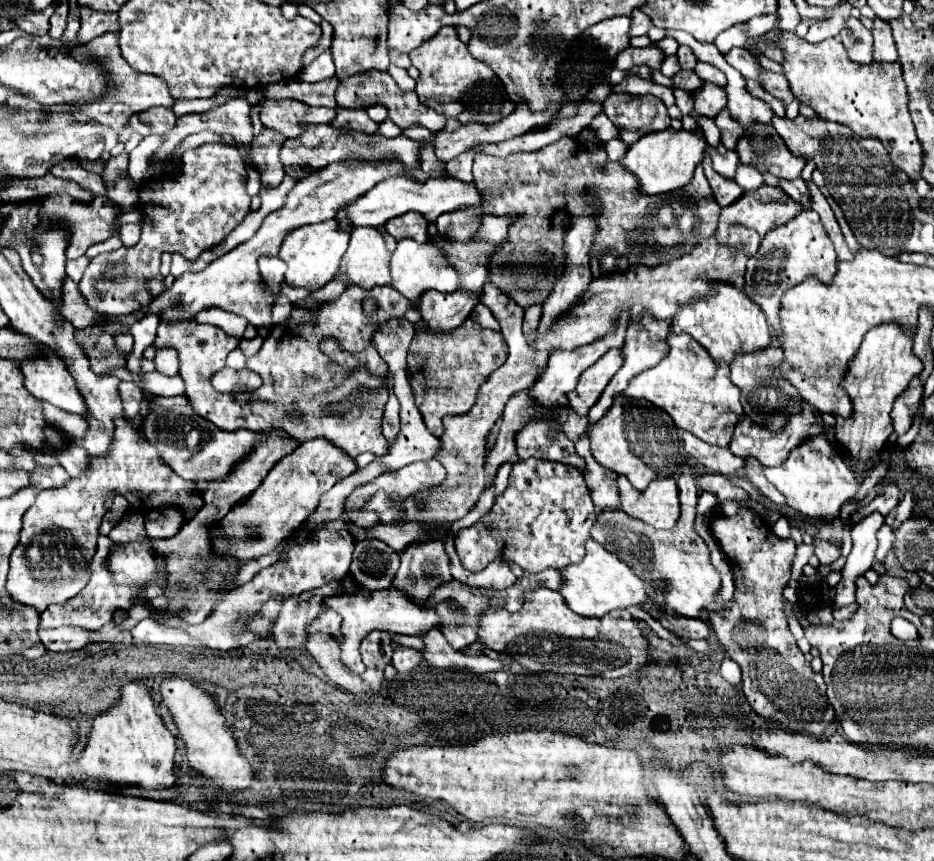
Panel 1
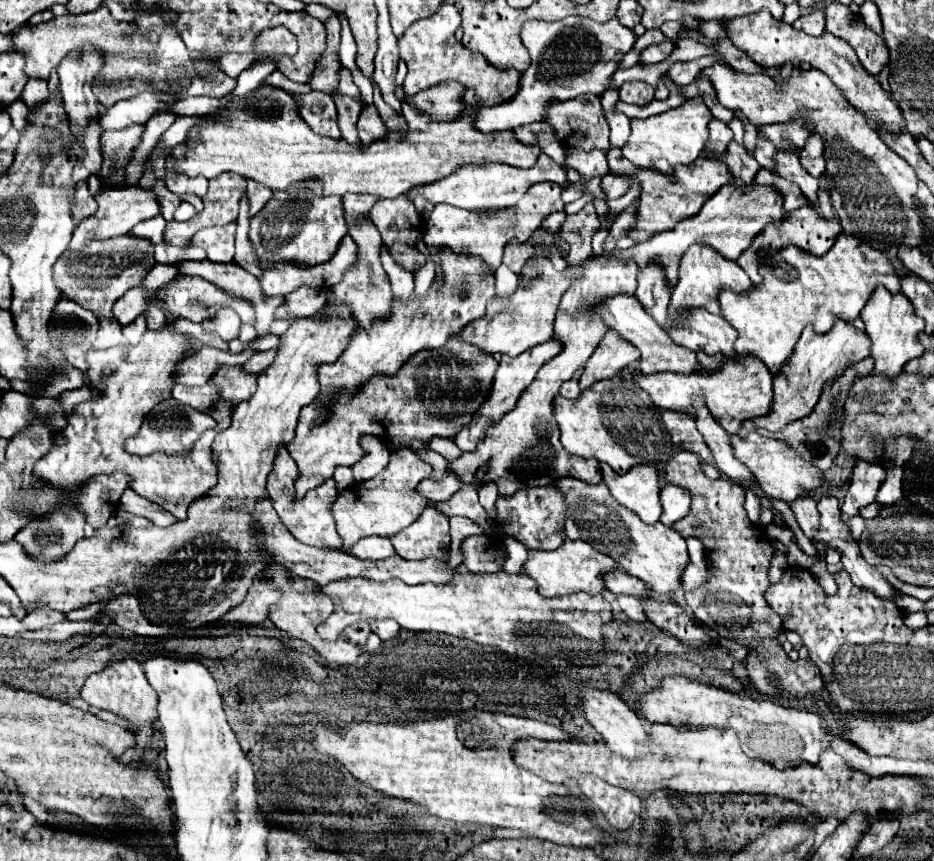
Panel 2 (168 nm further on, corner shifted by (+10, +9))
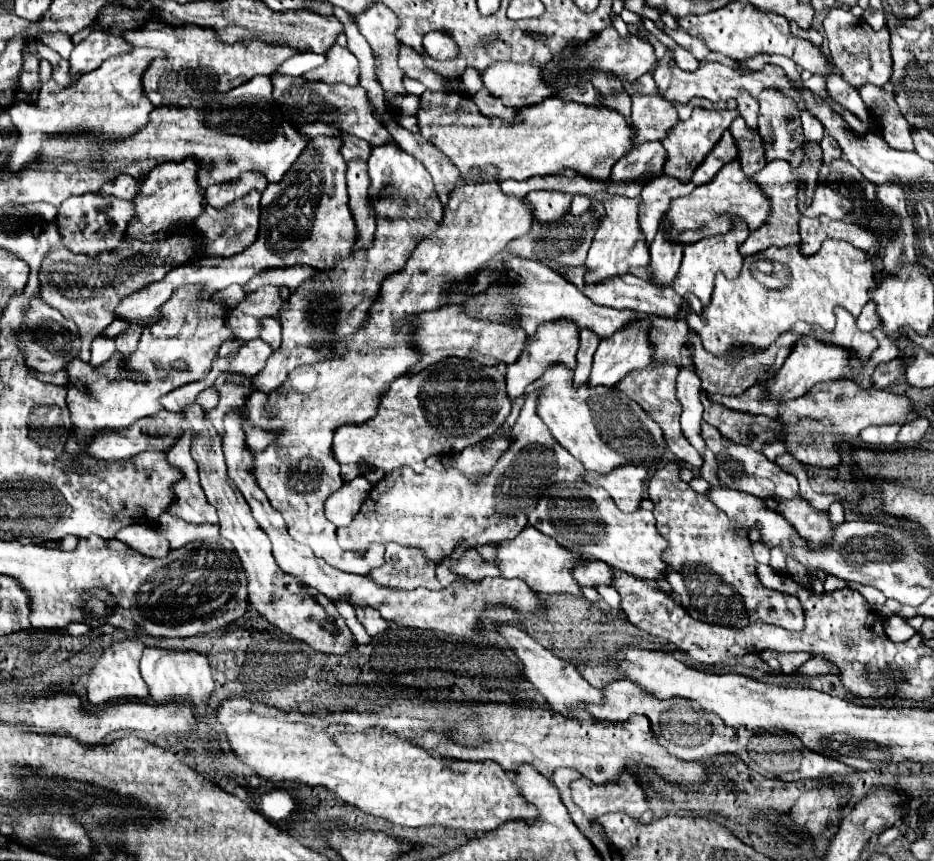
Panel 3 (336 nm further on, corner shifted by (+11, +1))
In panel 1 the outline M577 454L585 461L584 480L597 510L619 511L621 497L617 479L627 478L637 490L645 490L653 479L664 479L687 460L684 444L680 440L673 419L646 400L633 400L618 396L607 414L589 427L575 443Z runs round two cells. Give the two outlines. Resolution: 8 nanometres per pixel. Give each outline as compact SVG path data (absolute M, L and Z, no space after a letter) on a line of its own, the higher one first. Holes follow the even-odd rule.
M618 396L607 414L589 427L590 449L595 461L627 478L637 490L645 490L653 479L664 479L687 460L684 444L680 440L673 419L646 400L633 400Z
M588 432L584 433L581 439L575 443L575 449L585 461L584 480L594 507L600 511L621 510L621 497L617 486L617 479L620 476L595 461L590 449Z

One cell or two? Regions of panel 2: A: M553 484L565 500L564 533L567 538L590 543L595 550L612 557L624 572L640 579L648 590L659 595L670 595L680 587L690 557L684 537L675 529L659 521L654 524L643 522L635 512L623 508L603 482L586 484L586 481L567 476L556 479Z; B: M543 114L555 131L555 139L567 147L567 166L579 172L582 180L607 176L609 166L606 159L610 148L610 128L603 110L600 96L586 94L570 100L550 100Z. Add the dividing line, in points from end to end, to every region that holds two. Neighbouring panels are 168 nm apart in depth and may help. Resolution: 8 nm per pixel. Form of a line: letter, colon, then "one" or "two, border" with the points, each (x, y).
A: one
B: two, border (567, 149), (573, 148), (588, 151), (597, 148), (601, 149), (605, 154)

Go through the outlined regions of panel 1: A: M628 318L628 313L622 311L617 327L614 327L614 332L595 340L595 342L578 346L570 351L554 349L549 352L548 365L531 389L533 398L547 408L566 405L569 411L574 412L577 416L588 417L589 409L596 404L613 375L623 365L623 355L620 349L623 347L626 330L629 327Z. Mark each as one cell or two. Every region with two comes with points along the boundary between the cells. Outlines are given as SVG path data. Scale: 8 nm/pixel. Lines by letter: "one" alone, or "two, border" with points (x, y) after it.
A: two, border (620, 348), (612, 347), (607, 350), (577, 378), (574, 388), (565, 395), (566, 405)

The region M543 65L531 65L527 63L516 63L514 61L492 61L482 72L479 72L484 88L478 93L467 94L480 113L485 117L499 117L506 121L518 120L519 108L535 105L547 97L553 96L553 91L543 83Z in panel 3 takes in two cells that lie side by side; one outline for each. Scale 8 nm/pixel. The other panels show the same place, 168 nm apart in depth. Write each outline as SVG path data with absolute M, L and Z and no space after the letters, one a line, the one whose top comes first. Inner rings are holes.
M495 60L479 75L490 96L502 100L505 107L523 108L553 96L553 91L543 83L542 67Z
M485 88L480 89L478 93L467 94L466 96L474 102L485 117L499 117L511 122L518 120L519 108L505 107L502 100L490 96L490 92L487 92Z

